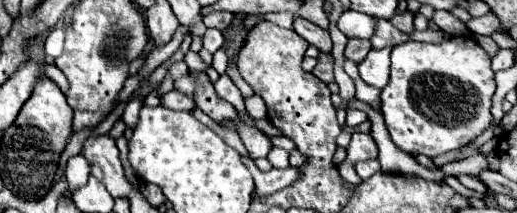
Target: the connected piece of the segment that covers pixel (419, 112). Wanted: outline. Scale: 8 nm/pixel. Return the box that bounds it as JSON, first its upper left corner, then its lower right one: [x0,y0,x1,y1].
[381,37,495,157]

